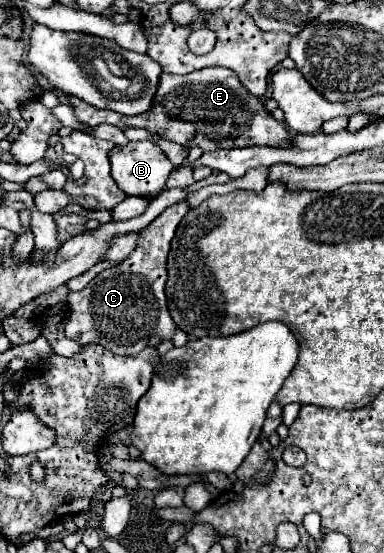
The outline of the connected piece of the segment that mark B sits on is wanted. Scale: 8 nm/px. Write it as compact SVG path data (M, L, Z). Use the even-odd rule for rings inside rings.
M129 142L127 146L115 146L111 150L111 176L125 196L159 196L165 190L165 180L175 168L169 158L153 142Z

